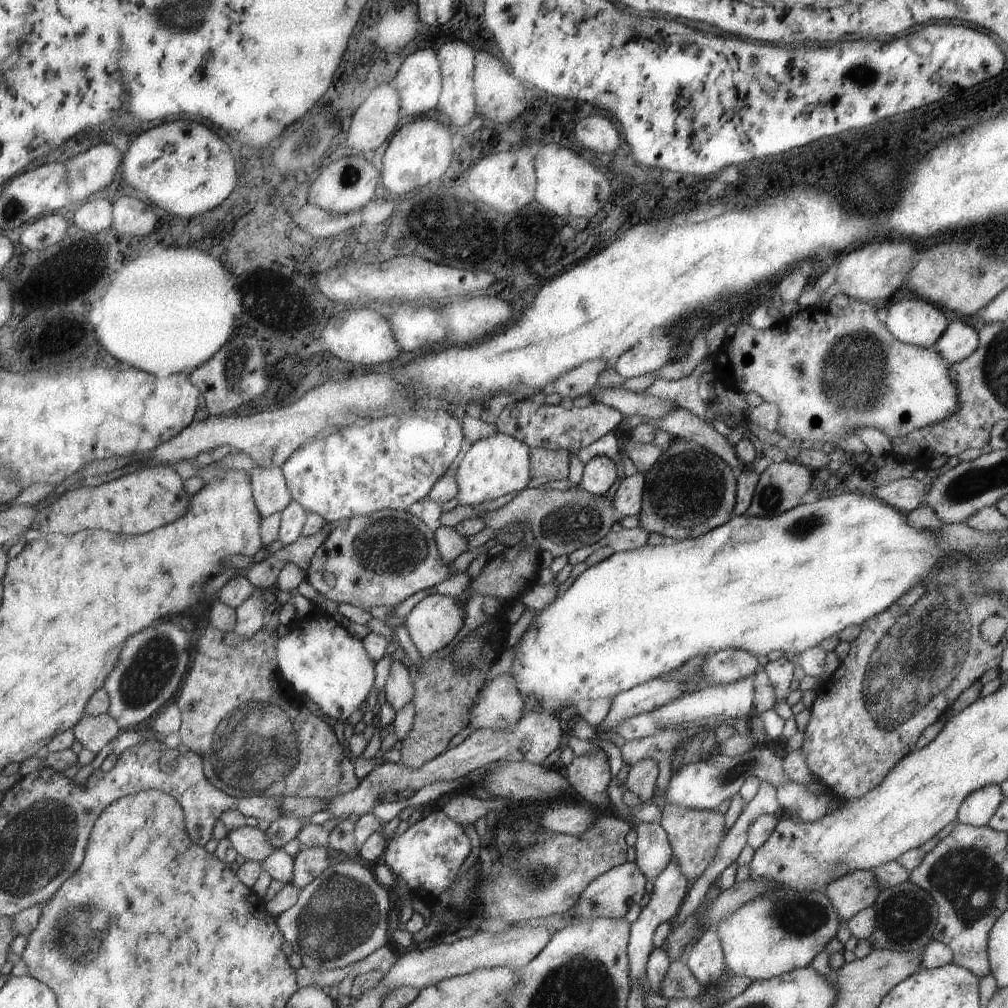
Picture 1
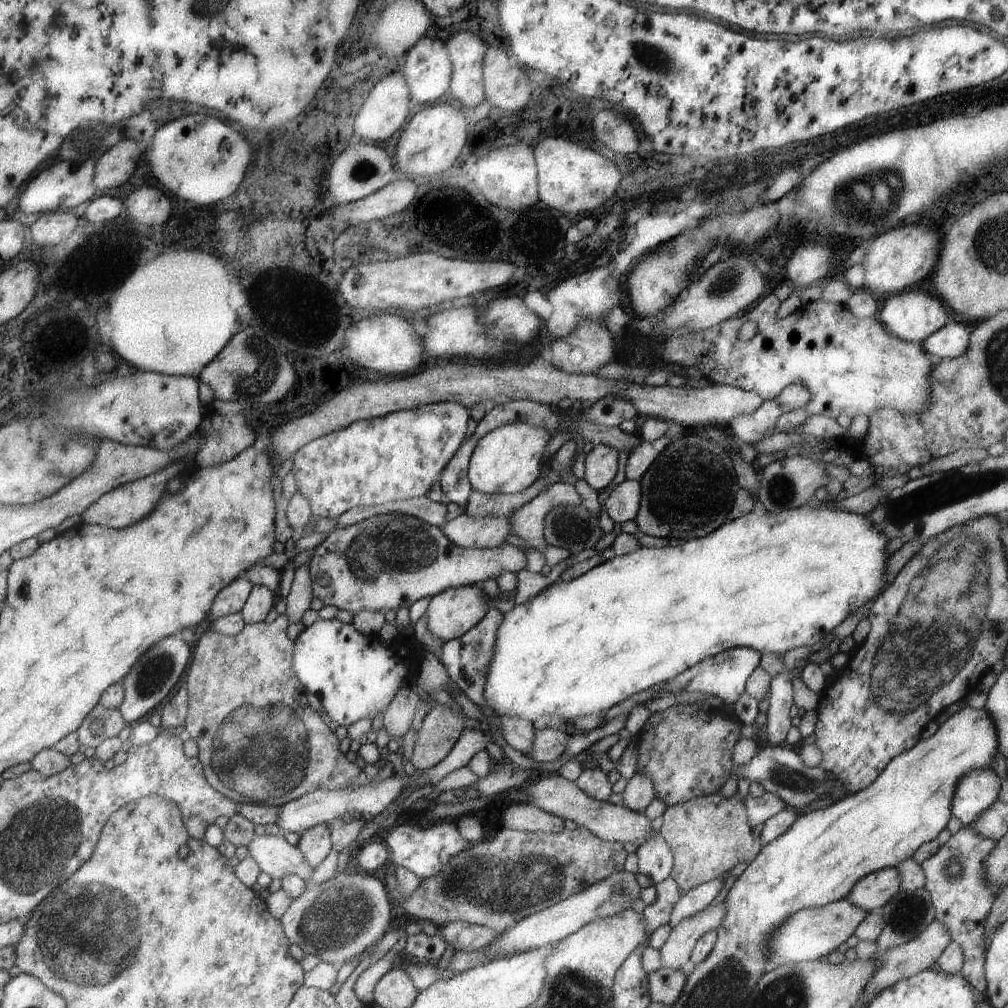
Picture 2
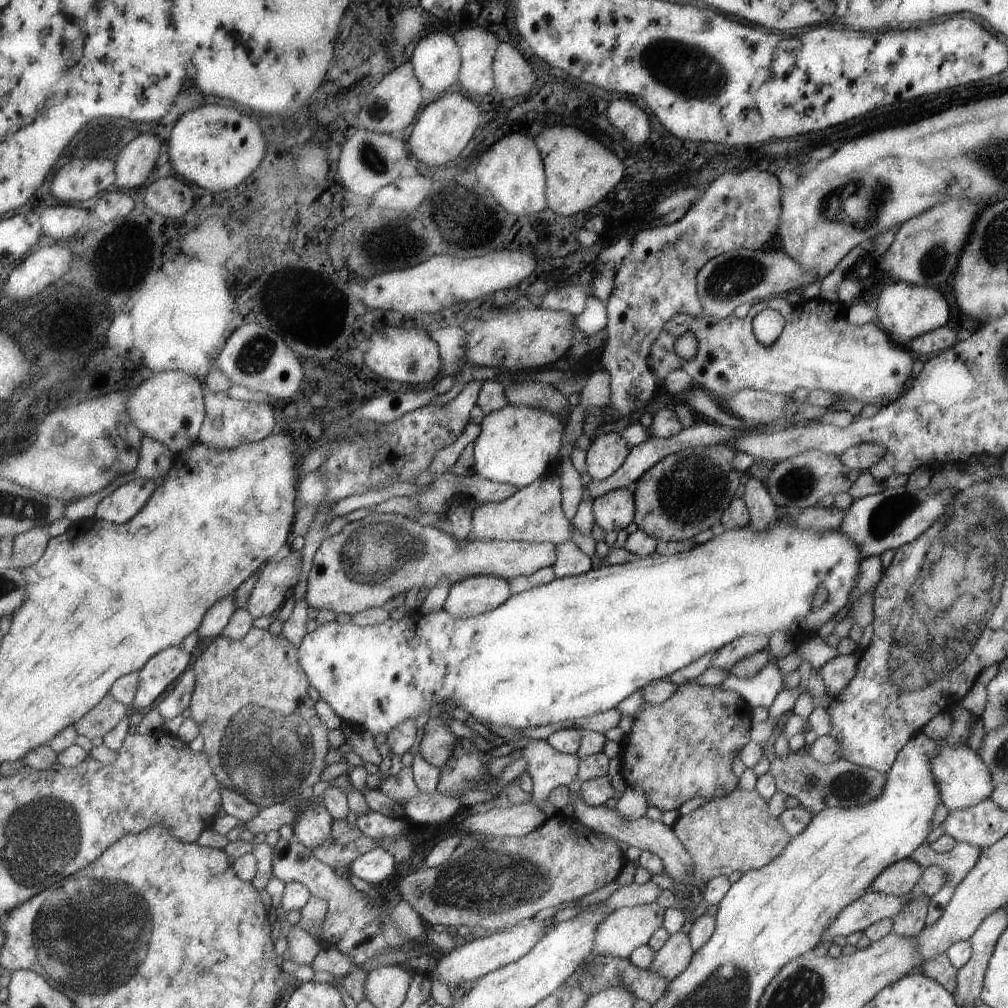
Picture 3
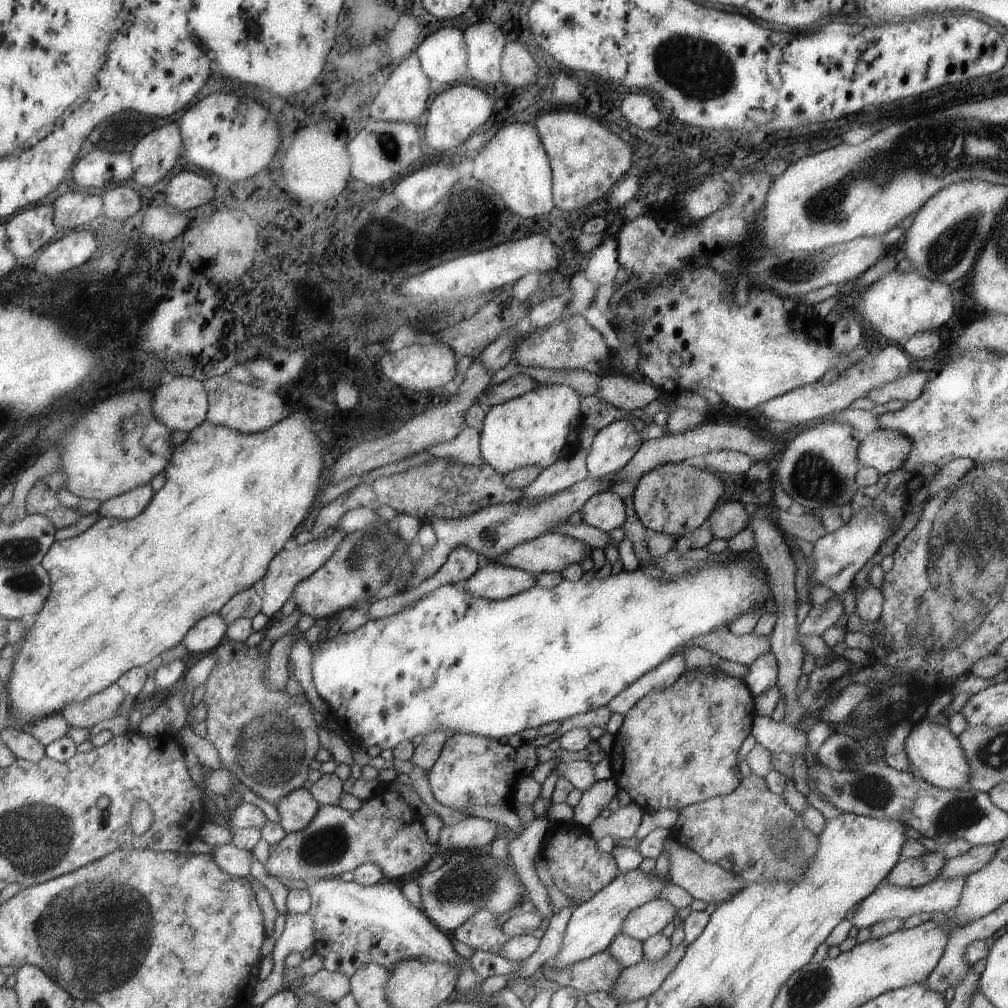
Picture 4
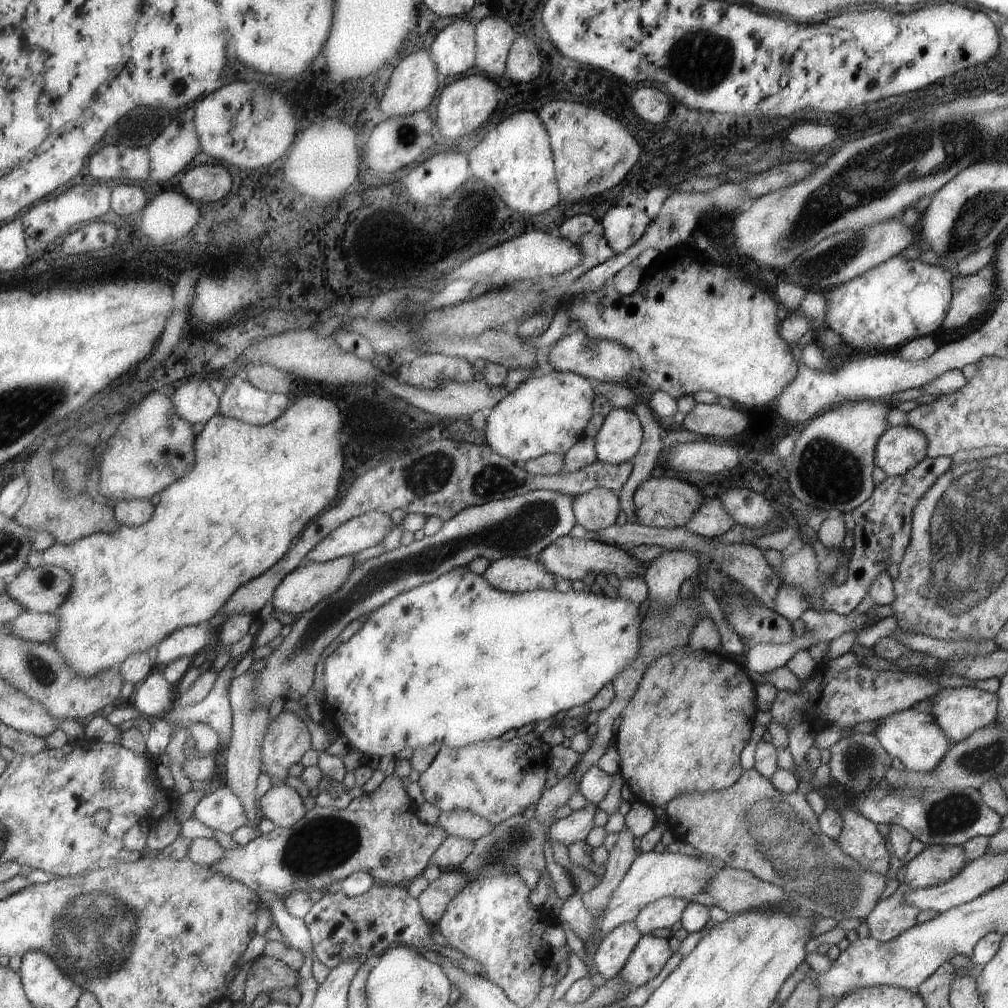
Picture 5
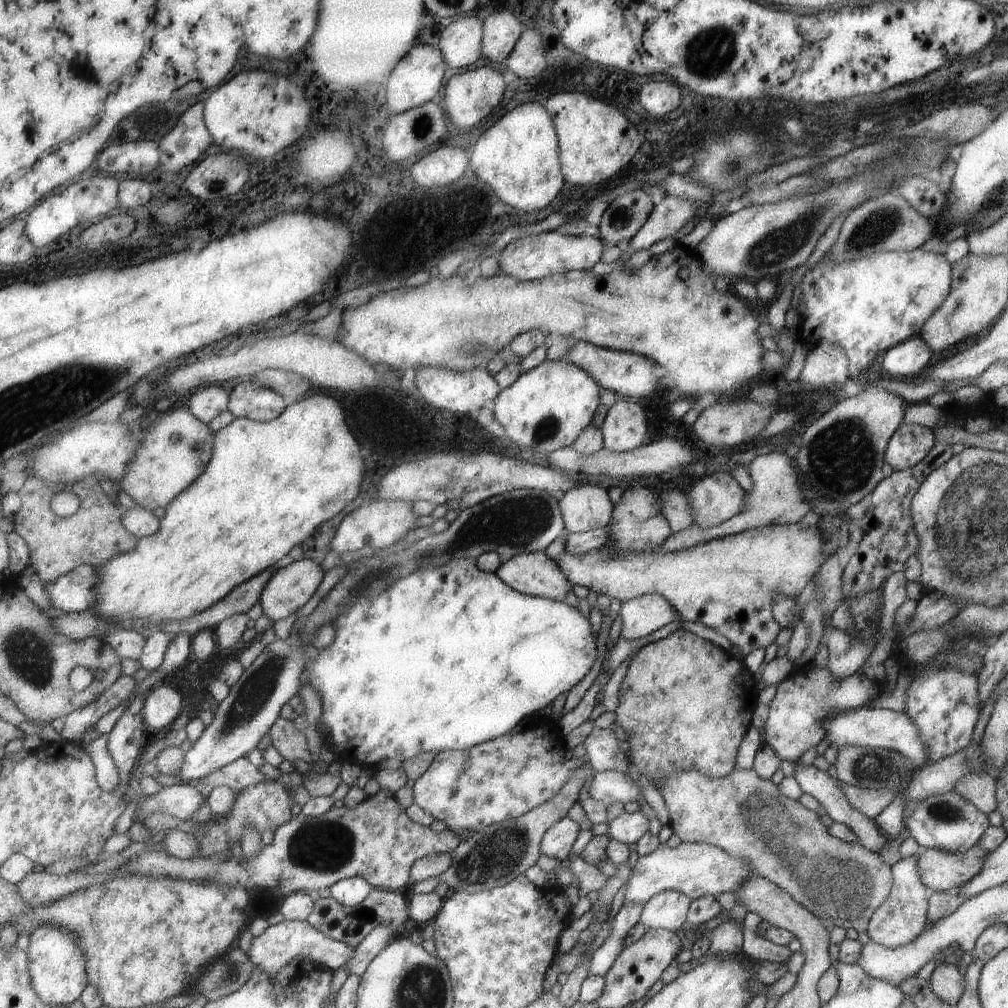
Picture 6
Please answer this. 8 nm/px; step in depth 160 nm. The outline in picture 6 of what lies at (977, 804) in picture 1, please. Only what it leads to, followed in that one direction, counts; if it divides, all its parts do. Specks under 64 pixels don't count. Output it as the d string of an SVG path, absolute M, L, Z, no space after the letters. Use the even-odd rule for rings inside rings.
M859 707L856 709L847 709L829 713L821 722L821 728L824 730L824 738L829 745L836 749L844 746L854 747L881 747L884 749L896 750L907 760L912 762L916 768L921 768L927 764L926 750L916 731L912 720L904 712L896 712L889 709L871 709L868 707Z

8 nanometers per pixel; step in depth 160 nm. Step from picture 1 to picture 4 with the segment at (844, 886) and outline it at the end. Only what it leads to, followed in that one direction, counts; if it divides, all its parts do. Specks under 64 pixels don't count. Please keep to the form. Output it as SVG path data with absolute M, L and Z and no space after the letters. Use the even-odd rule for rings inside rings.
M940 849L923 854L919 858L899 860L891 868L885 880L887 885L900 888L922 886L937 879L946 860L946 856L942 856Z

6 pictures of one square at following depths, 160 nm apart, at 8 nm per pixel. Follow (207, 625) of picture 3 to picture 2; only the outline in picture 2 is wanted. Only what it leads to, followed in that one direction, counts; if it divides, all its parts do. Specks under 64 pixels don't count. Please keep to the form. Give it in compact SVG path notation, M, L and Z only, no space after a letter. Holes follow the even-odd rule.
M245 572L239 573L234 581L224 586L213 599L209 618L215 620L240 612L252 589L251 582L245 577Z

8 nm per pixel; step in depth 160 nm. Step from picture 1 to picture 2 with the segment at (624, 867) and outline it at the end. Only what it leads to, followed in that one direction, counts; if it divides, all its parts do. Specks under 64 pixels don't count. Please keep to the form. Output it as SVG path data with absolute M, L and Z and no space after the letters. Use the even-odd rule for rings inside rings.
M627 871L610 874L603 881L588 886L584 891L576 895L568 896L532 915L515 921L511 926L504 928L489 944L481 950L487 951L494 957L510 957L515 953L522 953L529 949L545 946L546 944L557 943L562 938L569 936L579 930L585 923L596 918L608 917L621 909L629 908L632 902L639 897L639 886L635 882L635 875Z

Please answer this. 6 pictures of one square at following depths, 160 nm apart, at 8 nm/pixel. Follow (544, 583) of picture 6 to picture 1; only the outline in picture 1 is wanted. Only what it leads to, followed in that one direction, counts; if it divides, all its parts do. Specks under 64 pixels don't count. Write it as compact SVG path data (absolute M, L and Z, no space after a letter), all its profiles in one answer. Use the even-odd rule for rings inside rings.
M434 592L418 602L404 619L412 643L425 659L447 646L464 620L456 598Z

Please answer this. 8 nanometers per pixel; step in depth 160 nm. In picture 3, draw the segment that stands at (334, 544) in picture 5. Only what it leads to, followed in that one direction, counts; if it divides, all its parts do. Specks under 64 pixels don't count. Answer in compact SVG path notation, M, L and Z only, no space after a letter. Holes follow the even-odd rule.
M288 551L283 558L269 560L259 570L258 580L249 596L246 611L252 619L260 617L269 617L275 610L279 609L287 599L286 594L292 592L299 582L300 572L302 570L302 554L299 551Z

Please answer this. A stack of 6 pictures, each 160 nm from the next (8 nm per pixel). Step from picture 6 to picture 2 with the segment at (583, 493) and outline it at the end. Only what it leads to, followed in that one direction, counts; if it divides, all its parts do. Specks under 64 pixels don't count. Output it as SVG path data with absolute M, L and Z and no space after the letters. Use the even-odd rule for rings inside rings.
M625 479L614 486L603 502L603 508L609 518L617 524L634 520L640 501L640 484L638 481Z

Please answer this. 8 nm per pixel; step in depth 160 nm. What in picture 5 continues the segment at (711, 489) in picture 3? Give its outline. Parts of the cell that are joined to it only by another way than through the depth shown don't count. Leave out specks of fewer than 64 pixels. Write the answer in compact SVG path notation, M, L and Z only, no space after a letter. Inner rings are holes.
M649 477L641 481L632 494L634 522L646 527L676 529L682 526L696 511L703 497L686 481L662 477Z

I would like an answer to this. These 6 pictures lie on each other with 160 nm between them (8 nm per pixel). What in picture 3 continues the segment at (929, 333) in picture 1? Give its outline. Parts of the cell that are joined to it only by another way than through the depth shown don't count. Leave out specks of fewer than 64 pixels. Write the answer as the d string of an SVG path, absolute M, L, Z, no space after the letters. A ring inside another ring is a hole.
M896 280L881 287L873 308L889 334L901 334L912 339L930 330L947 326L949 304L945 298L943 290L937 286L919 286Z

